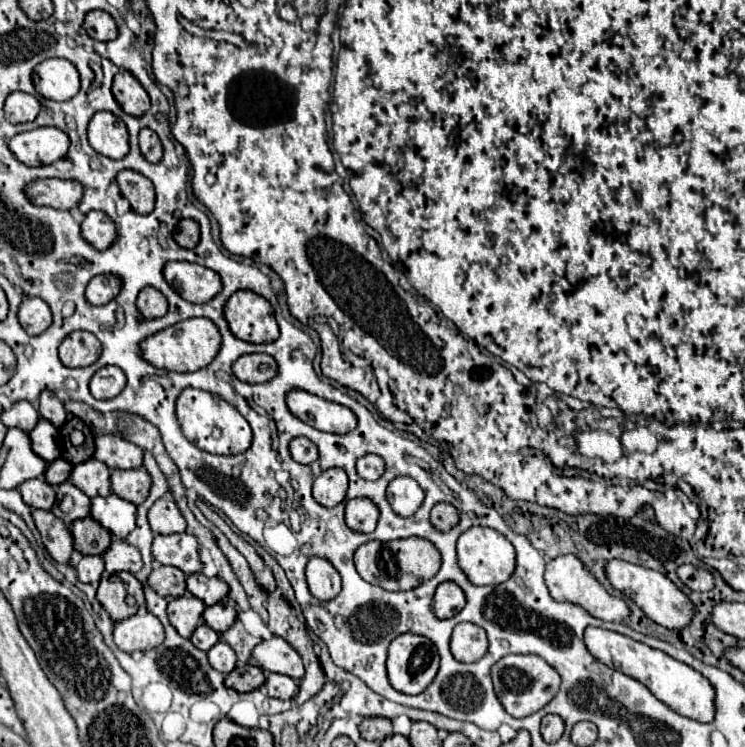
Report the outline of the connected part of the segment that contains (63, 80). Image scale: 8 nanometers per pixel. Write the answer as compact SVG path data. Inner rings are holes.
M45 59L33 71L35 89L53 101L67 101L79 93L79 73L67 59Z

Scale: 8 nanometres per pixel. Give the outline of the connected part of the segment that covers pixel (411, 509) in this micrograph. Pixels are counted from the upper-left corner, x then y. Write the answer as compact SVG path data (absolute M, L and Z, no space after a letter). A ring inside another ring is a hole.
M395 477L387 485L387 501L391 509L399 513L399 517L413 515L421 507L423 499L425 499L423 489L411 477Z

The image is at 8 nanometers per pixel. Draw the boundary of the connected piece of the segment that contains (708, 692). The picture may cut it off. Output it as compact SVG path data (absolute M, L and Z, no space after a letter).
M587 627L585 629L585 647L589 649L589 653L609 665L615 667L617 671L637 679L639 683L643 683L659 701L663 701L667 707L671 707L675 713L701 721L701 723L711 723L715 717L715 689L713 685L695 669L691 669L689 665L665 655L663 651L651 649L639 641L633 641L631 637L625 637L621 633L615 631L607 631L607 629L599 629L599 627Z

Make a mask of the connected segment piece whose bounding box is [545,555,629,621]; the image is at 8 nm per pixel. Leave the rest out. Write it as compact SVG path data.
M561 555L561 557L547 561L545 585L555 601L567 601L567 603L579 605L579 607L587 609L587 613L591 613L591 617L595 617L595 619L625 621L629 617L629 607L625 605L625 601L619 597L611 597L575 555Z

